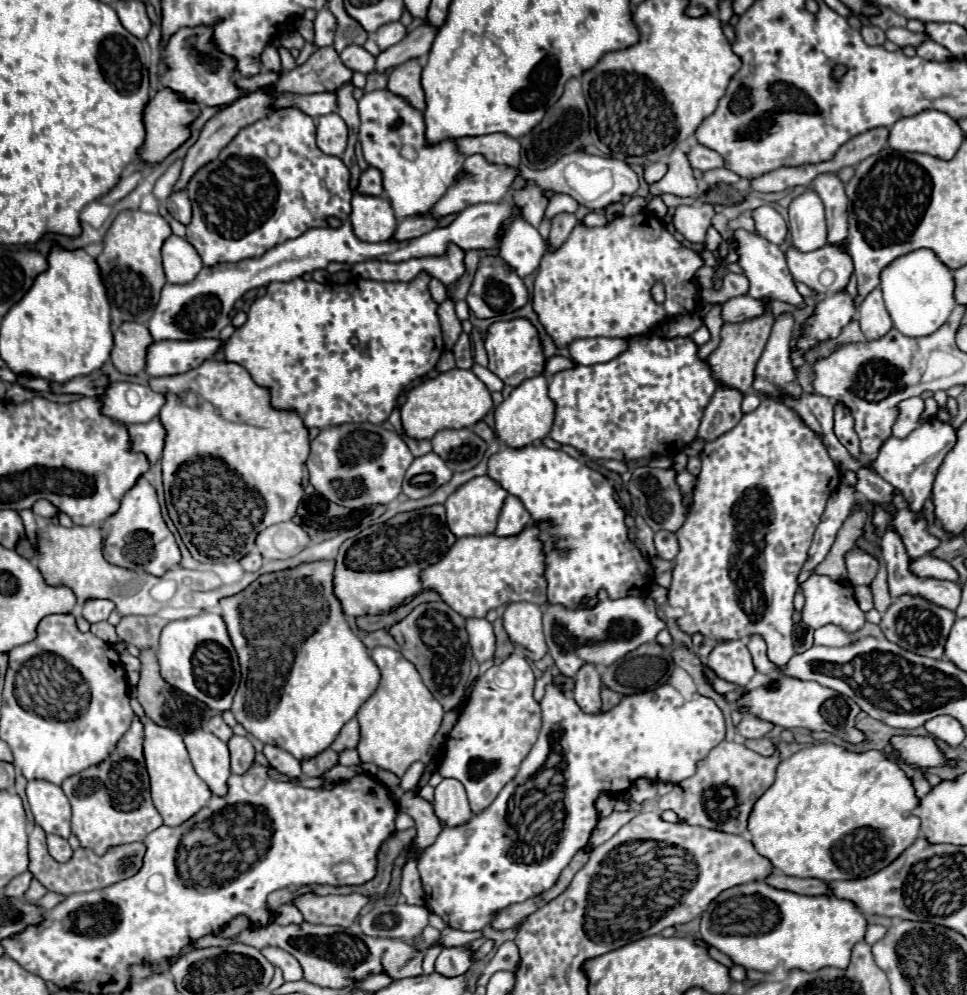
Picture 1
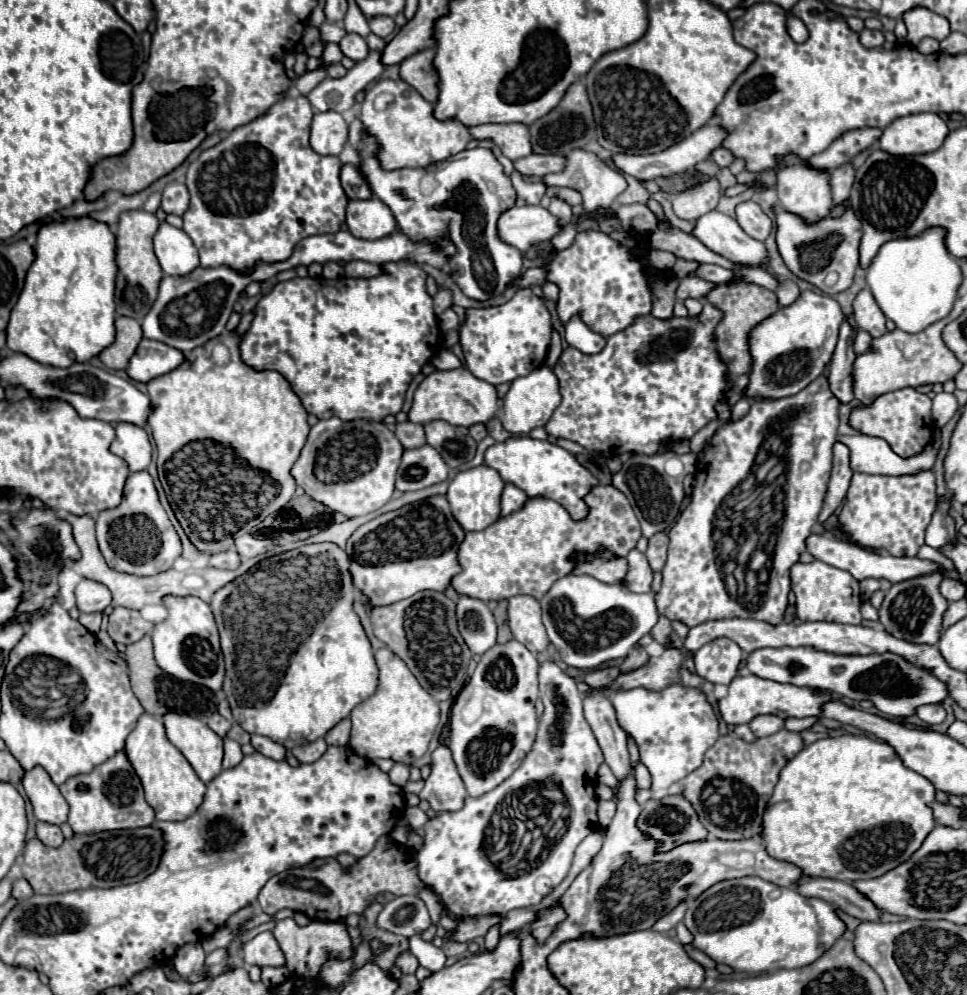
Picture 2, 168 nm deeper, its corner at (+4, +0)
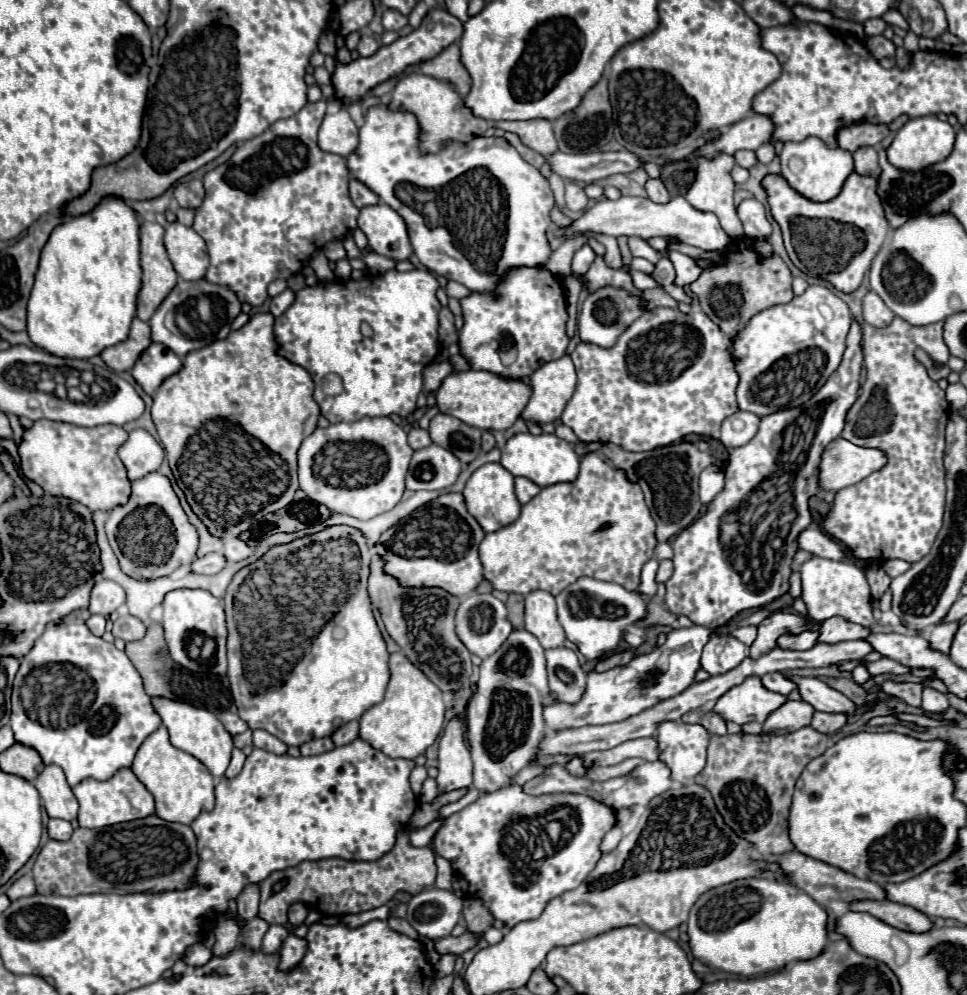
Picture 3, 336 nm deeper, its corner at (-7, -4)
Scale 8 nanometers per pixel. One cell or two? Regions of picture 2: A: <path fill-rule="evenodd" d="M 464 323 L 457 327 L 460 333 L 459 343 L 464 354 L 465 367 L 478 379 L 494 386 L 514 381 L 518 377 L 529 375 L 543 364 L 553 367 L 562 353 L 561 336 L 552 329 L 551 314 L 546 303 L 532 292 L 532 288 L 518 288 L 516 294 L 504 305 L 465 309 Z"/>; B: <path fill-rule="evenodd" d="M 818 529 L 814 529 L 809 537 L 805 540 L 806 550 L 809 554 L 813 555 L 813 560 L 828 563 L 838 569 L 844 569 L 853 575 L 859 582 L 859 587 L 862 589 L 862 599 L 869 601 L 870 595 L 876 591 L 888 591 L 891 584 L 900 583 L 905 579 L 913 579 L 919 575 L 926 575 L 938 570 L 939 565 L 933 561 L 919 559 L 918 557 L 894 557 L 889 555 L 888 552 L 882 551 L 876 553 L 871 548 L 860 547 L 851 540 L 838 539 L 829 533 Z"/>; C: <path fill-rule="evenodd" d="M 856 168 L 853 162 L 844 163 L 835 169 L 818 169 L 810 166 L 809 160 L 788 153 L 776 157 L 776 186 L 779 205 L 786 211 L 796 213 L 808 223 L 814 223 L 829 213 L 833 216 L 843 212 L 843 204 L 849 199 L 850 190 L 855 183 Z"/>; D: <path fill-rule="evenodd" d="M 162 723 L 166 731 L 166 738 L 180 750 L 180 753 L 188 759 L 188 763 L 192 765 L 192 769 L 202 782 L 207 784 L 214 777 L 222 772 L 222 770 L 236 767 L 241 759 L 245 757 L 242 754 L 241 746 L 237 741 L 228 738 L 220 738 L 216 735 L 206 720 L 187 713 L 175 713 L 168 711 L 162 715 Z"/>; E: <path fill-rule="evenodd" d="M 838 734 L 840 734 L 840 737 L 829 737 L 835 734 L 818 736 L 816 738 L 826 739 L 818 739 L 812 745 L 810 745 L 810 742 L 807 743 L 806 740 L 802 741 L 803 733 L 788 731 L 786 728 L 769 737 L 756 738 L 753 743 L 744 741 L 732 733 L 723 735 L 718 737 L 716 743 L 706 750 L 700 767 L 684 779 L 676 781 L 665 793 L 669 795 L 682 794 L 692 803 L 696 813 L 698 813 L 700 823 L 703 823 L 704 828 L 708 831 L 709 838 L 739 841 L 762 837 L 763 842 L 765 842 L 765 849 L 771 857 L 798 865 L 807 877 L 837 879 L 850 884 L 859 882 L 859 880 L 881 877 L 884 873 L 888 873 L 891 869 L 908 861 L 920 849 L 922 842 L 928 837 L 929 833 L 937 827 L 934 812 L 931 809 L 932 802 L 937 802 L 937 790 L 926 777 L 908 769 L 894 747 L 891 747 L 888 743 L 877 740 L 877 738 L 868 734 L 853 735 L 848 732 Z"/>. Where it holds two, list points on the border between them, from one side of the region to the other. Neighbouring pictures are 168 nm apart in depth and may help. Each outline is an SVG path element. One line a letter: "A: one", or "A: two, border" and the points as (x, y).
A: two, border (553, 330), (550, 334), (550, 342), (544, 359), (545, 363)
B: two, border (859, 582), (866, 577), (880, 577), (885, 578), (891, 583)
C: two, border (830, 170), (829, 182), (832, 197), (830, 212)
D: two, border (223, 738), (221, 763), (223, 769)
E: two, border (806, 742), (779, 772), (779, 777), (763, 812), (762, 836)

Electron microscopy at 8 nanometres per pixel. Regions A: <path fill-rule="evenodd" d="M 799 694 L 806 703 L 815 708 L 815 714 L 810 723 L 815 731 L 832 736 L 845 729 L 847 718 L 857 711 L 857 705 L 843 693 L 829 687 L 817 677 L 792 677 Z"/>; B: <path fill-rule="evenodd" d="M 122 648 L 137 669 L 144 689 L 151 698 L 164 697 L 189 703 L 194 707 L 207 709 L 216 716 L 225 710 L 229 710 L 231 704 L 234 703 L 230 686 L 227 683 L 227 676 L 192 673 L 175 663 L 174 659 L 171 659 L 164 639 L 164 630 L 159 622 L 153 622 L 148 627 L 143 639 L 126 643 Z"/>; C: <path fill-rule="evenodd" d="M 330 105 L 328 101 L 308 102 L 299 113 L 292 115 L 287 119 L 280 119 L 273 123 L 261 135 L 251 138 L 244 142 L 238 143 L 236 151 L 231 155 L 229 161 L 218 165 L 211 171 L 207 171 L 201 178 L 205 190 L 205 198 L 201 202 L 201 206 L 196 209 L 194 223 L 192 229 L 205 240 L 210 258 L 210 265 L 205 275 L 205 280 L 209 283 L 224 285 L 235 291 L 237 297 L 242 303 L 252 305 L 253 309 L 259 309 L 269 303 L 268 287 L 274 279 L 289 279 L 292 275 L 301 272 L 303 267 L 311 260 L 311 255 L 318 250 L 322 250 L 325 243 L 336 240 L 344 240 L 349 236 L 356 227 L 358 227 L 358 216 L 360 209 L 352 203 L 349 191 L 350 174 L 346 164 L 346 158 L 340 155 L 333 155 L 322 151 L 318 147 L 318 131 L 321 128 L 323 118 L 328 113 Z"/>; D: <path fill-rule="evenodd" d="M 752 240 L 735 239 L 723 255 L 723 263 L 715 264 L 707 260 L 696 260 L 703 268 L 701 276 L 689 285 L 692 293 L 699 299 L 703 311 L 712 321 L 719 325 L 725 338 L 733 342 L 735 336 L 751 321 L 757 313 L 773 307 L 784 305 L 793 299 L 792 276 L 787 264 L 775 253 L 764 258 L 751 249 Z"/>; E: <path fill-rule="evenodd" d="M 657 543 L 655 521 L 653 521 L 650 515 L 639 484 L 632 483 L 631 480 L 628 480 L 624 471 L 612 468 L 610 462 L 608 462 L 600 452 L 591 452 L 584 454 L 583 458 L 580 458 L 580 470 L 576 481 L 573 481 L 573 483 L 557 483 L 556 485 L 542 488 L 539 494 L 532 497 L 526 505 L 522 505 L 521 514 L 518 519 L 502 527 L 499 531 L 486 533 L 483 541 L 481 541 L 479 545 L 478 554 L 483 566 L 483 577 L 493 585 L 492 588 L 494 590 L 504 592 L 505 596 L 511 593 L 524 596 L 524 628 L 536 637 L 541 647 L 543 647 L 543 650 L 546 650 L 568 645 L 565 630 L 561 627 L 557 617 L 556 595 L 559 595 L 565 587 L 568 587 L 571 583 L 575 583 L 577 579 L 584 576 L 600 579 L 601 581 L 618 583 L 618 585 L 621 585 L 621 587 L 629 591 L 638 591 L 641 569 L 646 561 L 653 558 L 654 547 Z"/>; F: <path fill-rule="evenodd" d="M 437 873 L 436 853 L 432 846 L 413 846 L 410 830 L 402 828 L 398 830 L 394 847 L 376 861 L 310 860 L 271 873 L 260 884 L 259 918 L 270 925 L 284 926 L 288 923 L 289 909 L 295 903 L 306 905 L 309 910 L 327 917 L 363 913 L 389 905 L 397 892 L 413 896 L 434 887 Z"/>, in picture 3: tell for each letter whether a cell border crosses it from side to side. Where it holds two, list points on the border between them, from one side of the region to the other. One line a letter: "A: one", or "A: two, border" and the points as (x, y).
A: two, border (815, 712), (819, 710), (823, 712), (844, 713), (847, 716)
B: one
C: one
D: one
E: two, border (524, 596), (531, 590), (540, 589), (546, 590), (554, 597)
F: one

